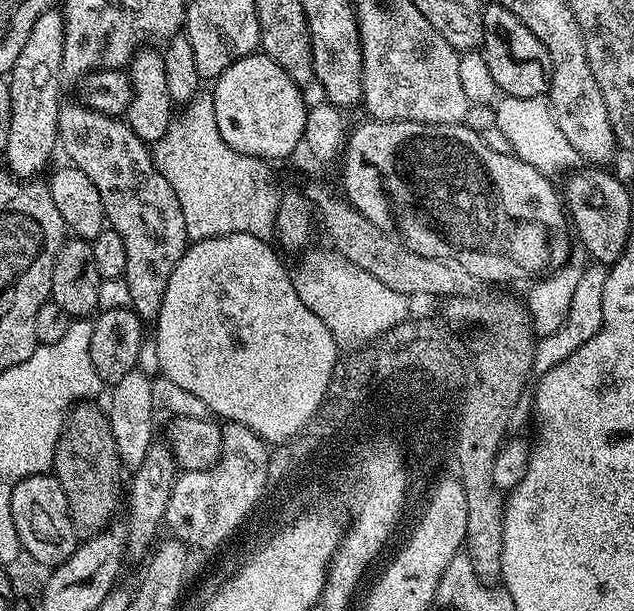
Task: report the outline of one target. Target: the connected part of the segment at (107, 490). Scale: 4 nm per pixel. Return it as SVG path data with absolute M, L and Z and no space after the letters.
M85 400L69 410L64 430L54 448L51 468L58 484L62 484L62 492L66 492L68 515L81 539L102 534L117 517L116 505L122 502L122 463L114 444L114 432L108 423L107 413L92 405L96 404Z

